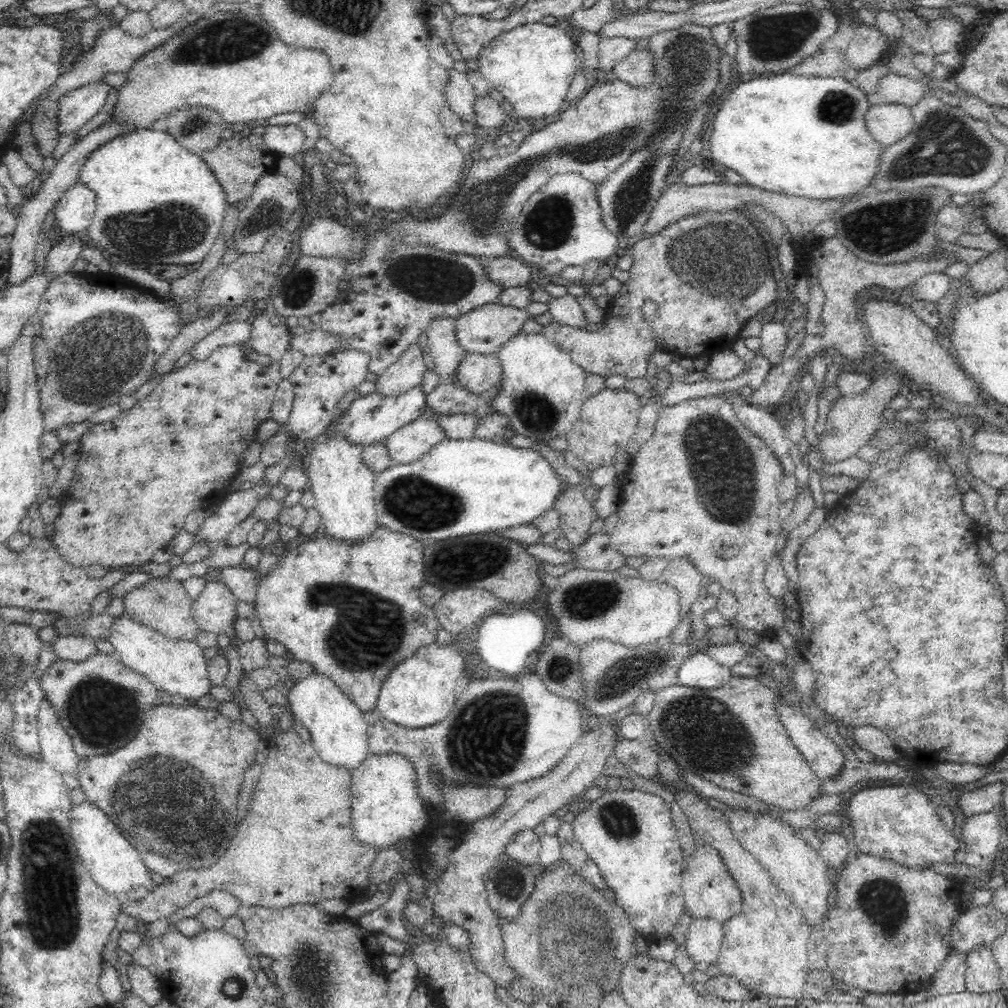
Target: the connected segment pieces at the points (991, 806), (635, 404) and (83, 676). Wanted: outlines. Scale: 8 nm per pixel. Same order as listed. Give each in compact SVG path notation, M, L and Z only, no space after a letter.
M994 782L972 792L960 792L958 807L967 816L1000 809L1005 784Z
M604 388L598 394L589 396L582 404L579 419L564 436L569 446L568 450L584 460L590 473L601 466L624 466L629 440L636 432L639 410L644 400L634 393L625 391L624 388Z
M100 652L79 663L58 659L40 675L38 682L45 699L57 714L60 724L70 735L75 753L80 759L94 755L109 755L126 746L142 726L146 708L158 702L157 696L160 693L147 677L122 664L117 656Z

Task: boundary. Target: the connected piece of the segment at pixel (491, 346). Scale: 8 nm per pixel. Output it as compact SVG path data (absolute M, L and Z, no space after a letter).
M498 303L486 304L460 315L455 324L455 335L466 354L490 355L496 353L499 347L518 333L529 316L526 309L502 306Z

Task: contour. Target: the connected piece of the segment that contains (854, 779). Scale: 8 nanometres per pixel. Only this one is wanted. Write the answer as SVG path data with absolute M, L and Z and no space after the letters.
M840 744L840 750L844 755L844 764L840 773L829 779L824 779L821 784L820 791L822 795L841 794L848 790L852 790L854 785L858 785L861 780L870 779L890 779L904 778L909 776L902 767L896 763L874 763L860 761L852 753L852 749L844 744Z

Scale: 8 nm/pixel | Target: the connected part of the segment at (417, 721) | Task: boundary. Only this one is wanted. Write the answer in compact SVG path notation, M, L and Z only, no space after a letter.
M434 642L421 647L394 666L382 684L376 710L382 719L406 728L432 726L444 720L457 703L462 668L464 657L460 656L460 650L454 646L454 642L446 646L438 646Z

